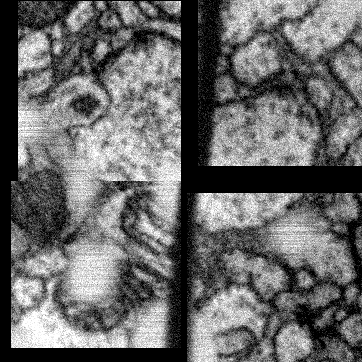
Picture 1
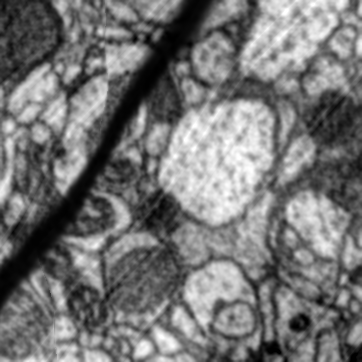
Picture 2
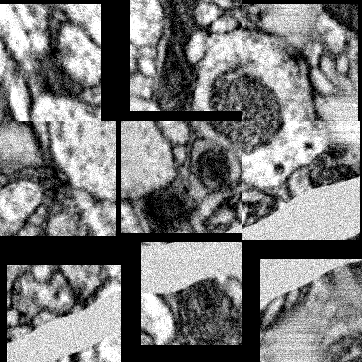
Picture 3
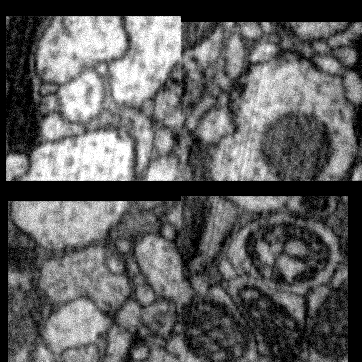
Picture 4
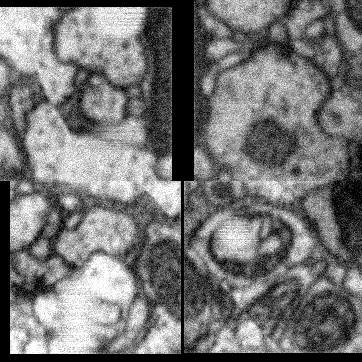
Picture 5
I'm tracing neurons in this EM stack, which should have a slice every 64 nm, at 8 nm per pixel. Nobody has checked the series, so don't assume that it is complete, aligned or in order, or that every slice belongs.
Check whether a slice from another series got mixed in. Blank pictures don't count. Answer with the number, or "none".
none

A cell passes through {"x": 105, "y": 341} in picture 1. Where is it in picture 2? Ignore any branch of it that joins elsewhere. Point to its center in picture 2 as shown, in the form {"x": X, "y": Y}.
{"x": 1, "y": 361}

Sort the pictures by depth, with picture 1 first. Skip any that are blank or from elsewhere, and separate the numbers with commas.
1, 5, 4, 3, 2

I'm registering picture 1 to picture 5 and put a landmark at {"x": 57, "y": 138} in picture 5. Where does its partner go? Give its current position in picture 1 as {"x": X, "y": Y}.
{"x": 279, "y": 130}

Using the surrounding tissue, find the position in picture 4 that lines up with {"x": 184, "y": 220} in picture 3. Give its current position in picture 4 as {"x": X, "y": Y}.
{"x": 340, "y": 256}

